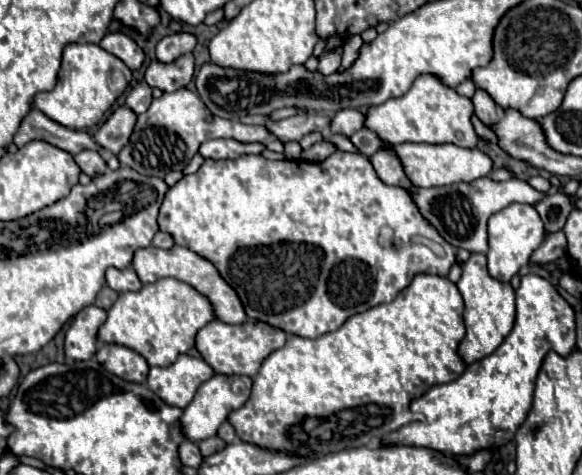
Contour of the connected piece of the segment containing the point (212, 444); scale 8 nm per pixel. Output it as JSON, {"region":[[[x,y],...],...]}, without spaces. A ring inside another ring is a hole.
{"region":[[[211,436],[211,438],[201,440],[197,446],[199,446],[199,450],[201,450],[201,454],[203,454],[203,456],[211,456],[211,454],[215,454],[215,452],[223,450],[223,448],[227,446],[227,442],[223,442],[219,436]]]}

